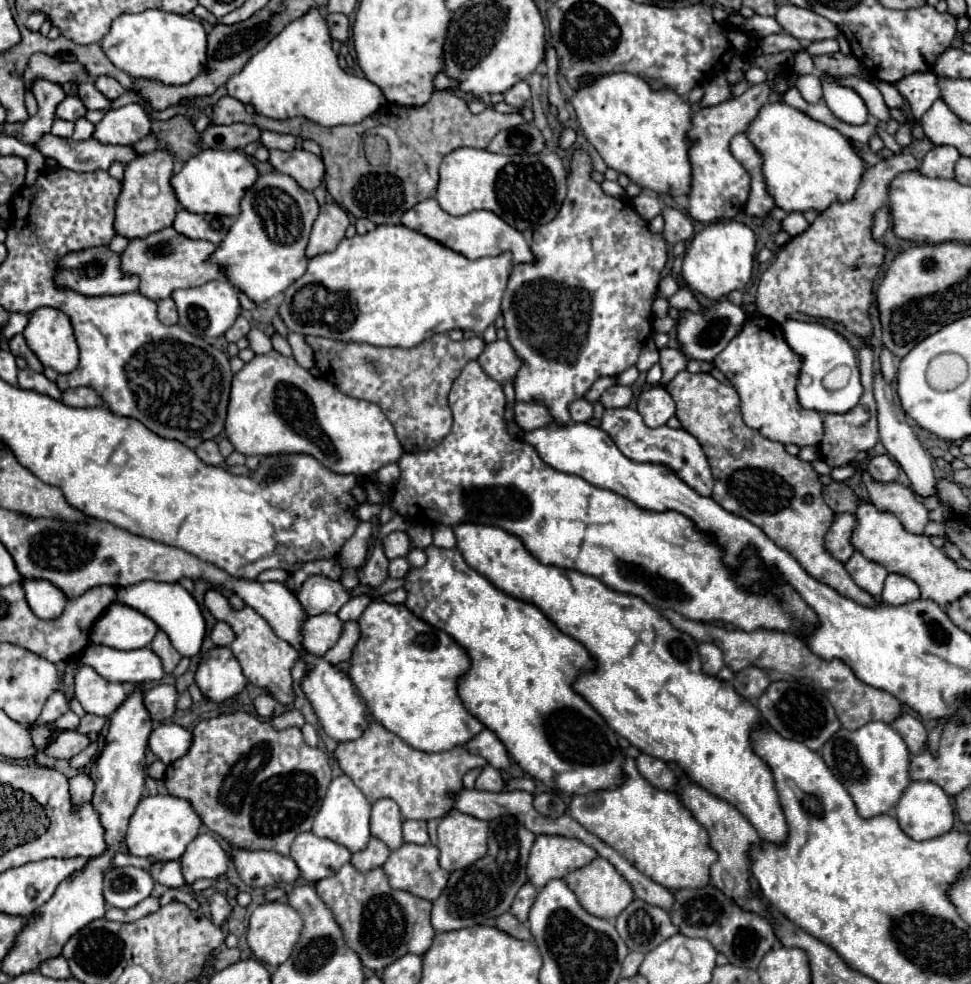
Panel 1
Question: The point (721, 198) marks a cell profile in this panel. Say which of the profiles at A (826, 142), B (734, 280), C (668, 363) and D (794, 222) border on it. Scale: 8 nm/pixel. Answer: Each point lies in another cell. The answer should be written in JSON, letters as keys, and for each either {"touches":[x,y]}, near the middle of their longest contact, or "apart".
{"A":{"touches":[755,115]},"B":{"touches":[719,220]},"C":"apart","D":"apart"}

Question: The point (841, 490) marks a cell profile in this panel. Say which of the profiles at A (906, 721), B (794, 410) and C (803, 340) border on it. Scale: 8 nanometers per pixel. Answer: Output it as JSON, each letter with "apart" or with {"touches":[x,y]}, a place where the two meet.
{"A":"apart","B":"apart","C":"apart"}

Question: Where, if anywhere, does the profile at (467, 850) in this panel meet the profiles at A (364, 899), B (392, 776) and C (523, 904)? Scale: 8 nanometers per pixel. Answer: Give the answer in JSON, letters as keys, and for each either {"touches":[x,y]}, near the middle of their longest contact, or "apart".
{"A":"apart","B":{"touches":[440,816]},"C":"apart"}

